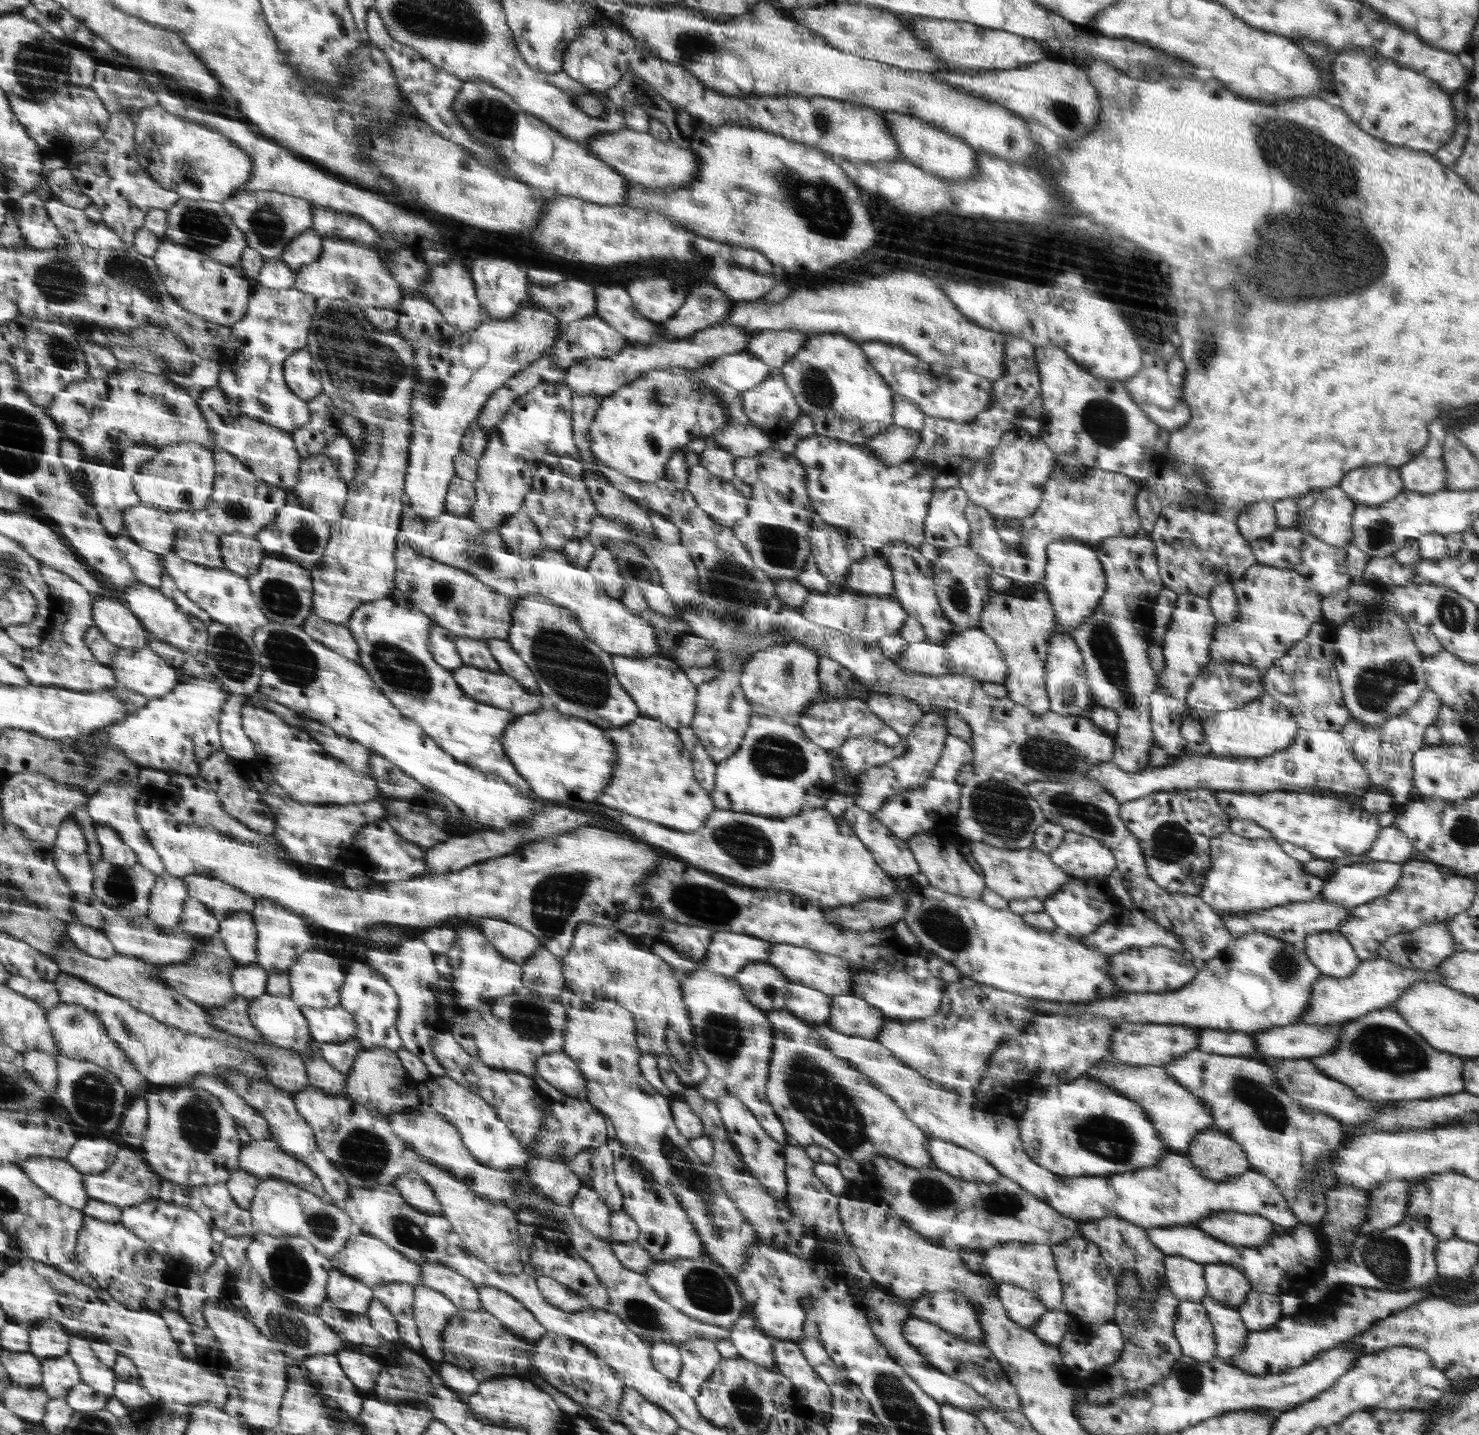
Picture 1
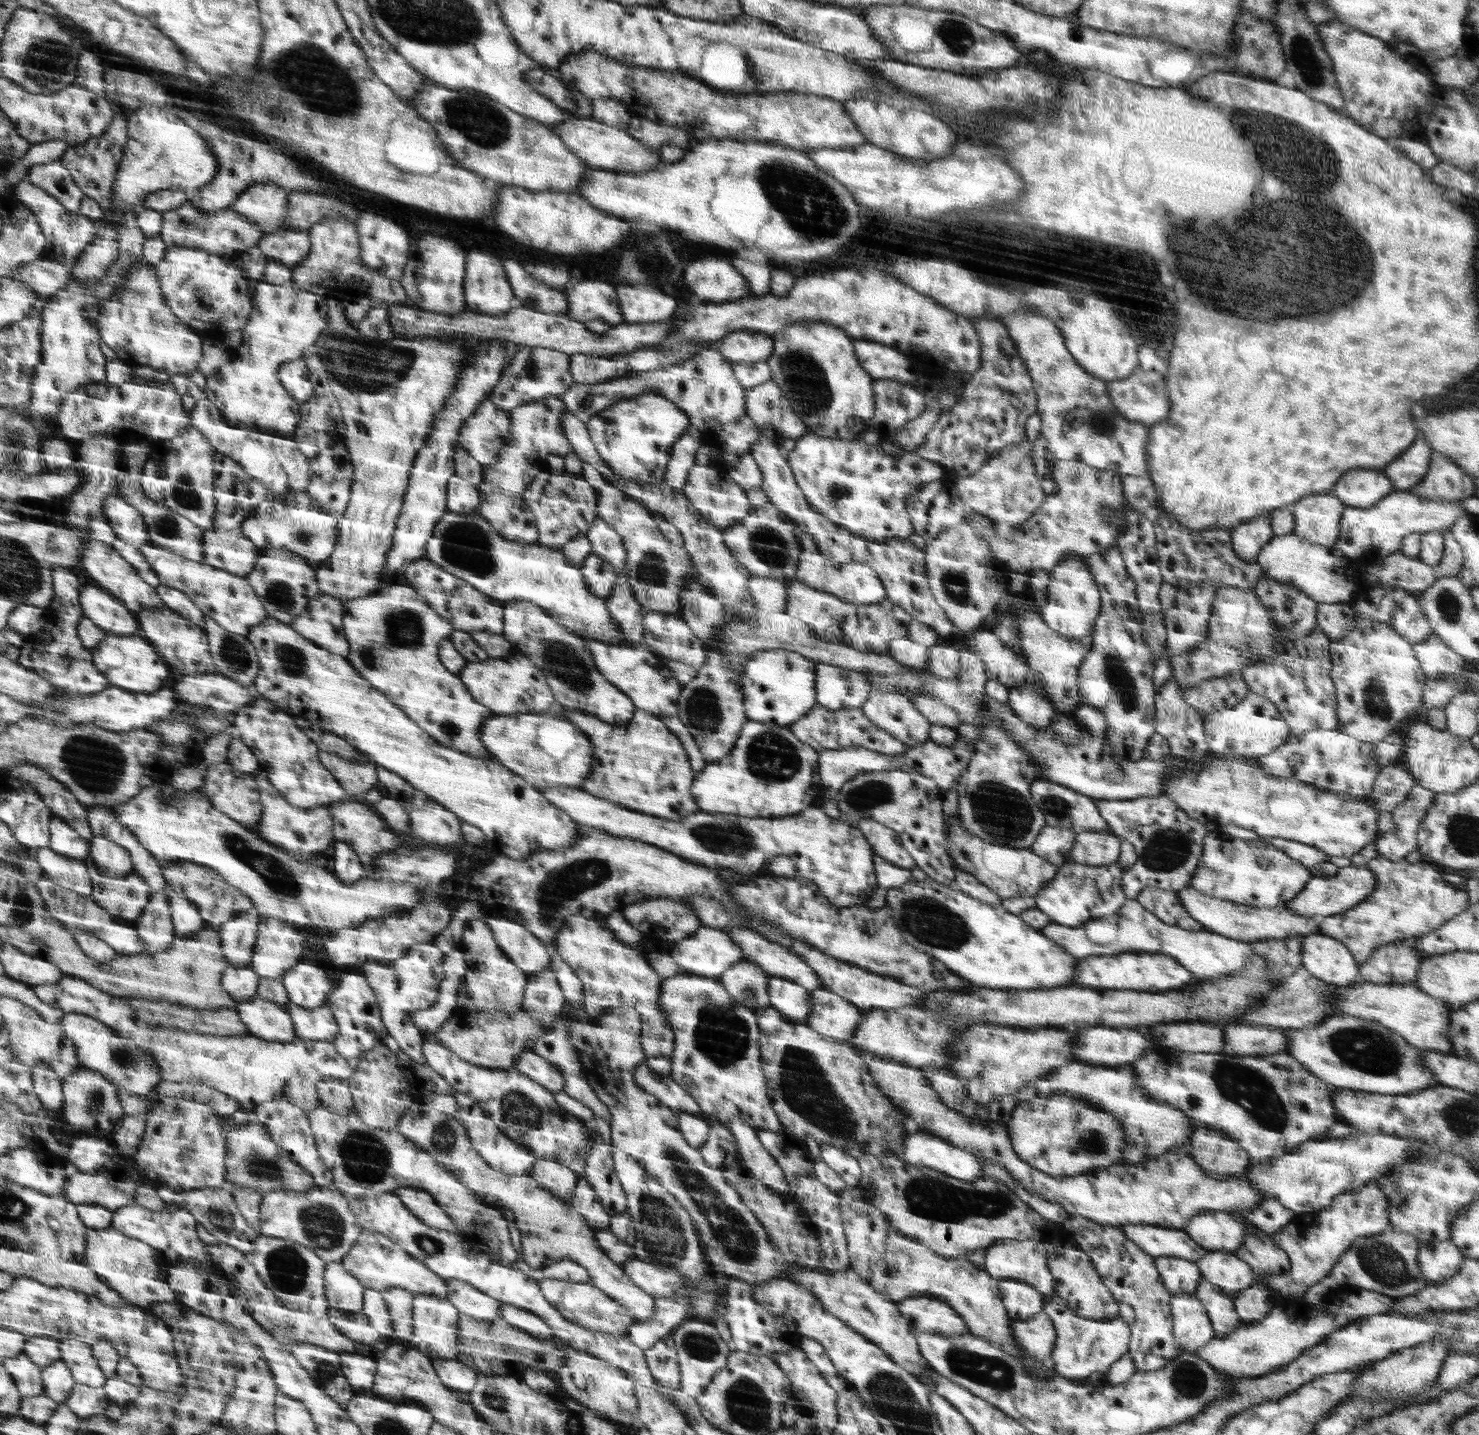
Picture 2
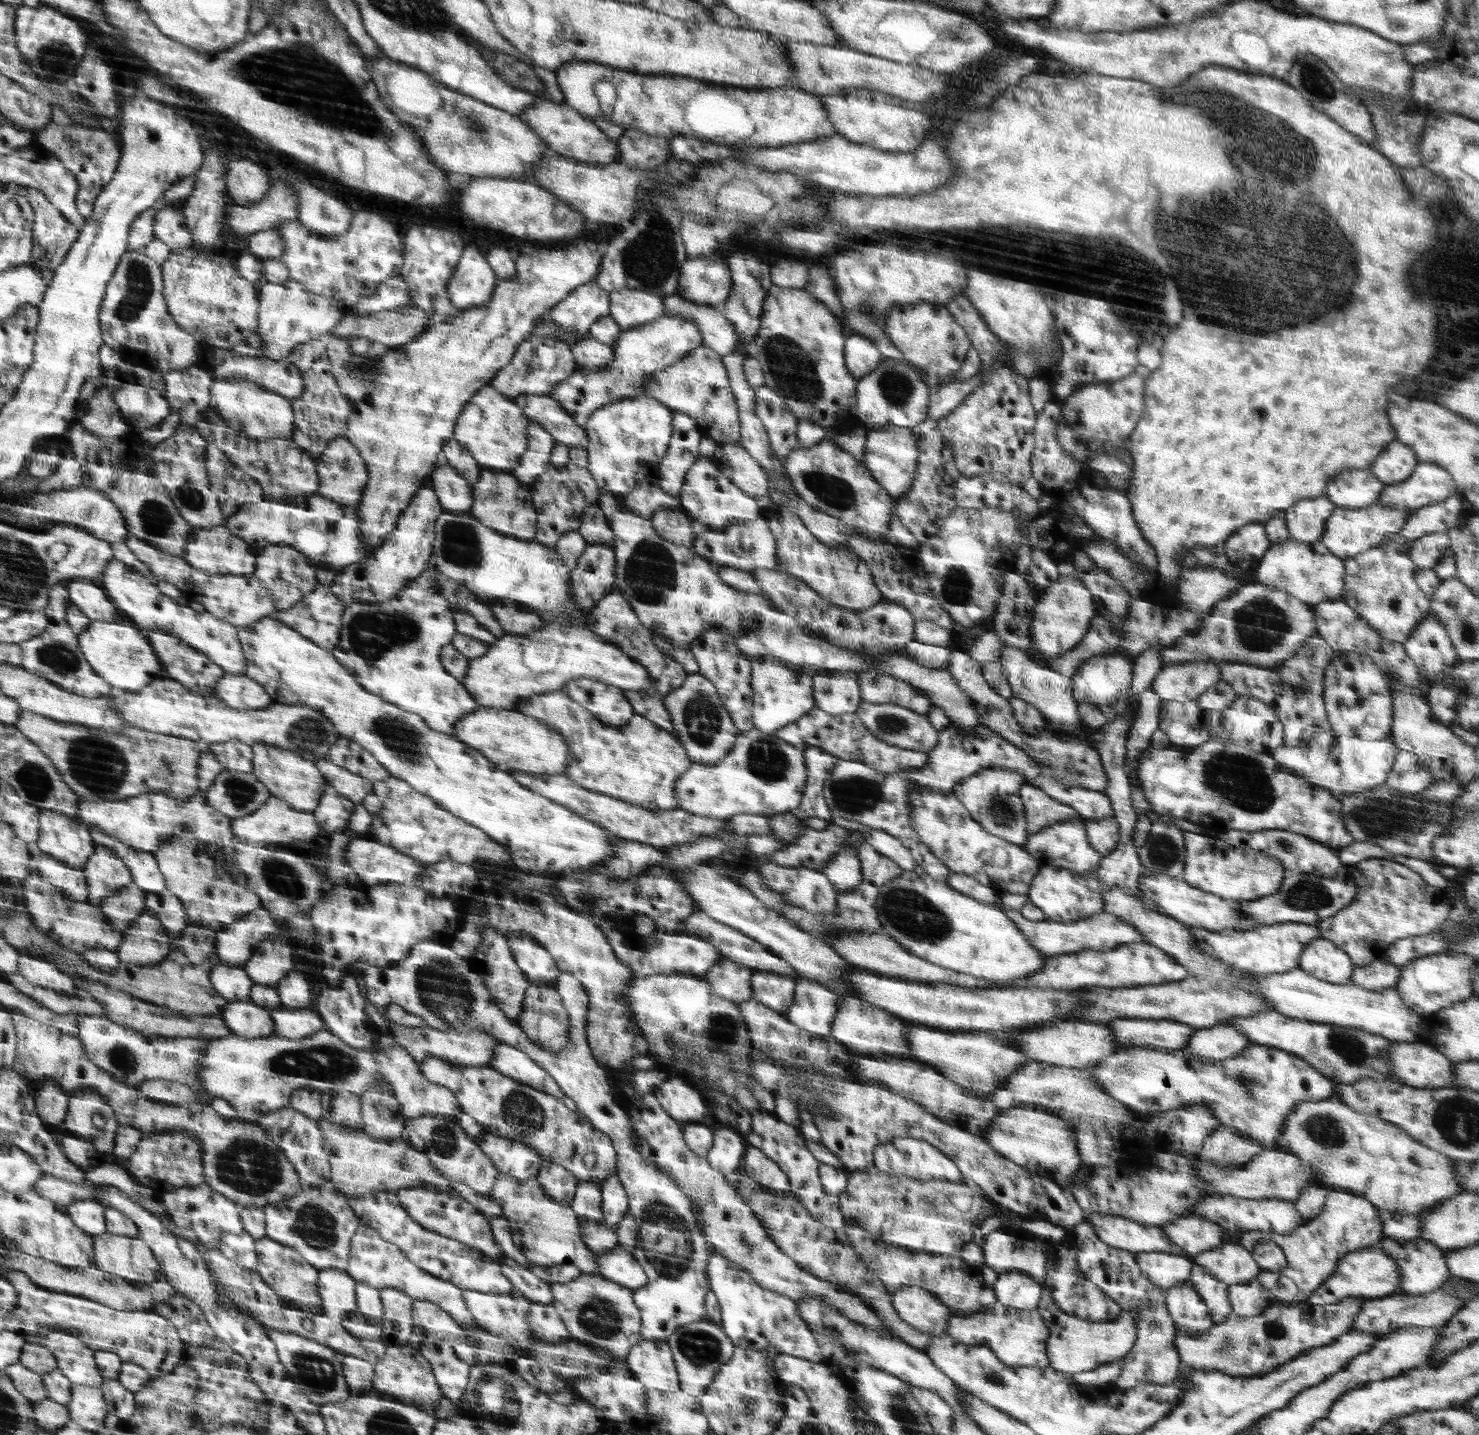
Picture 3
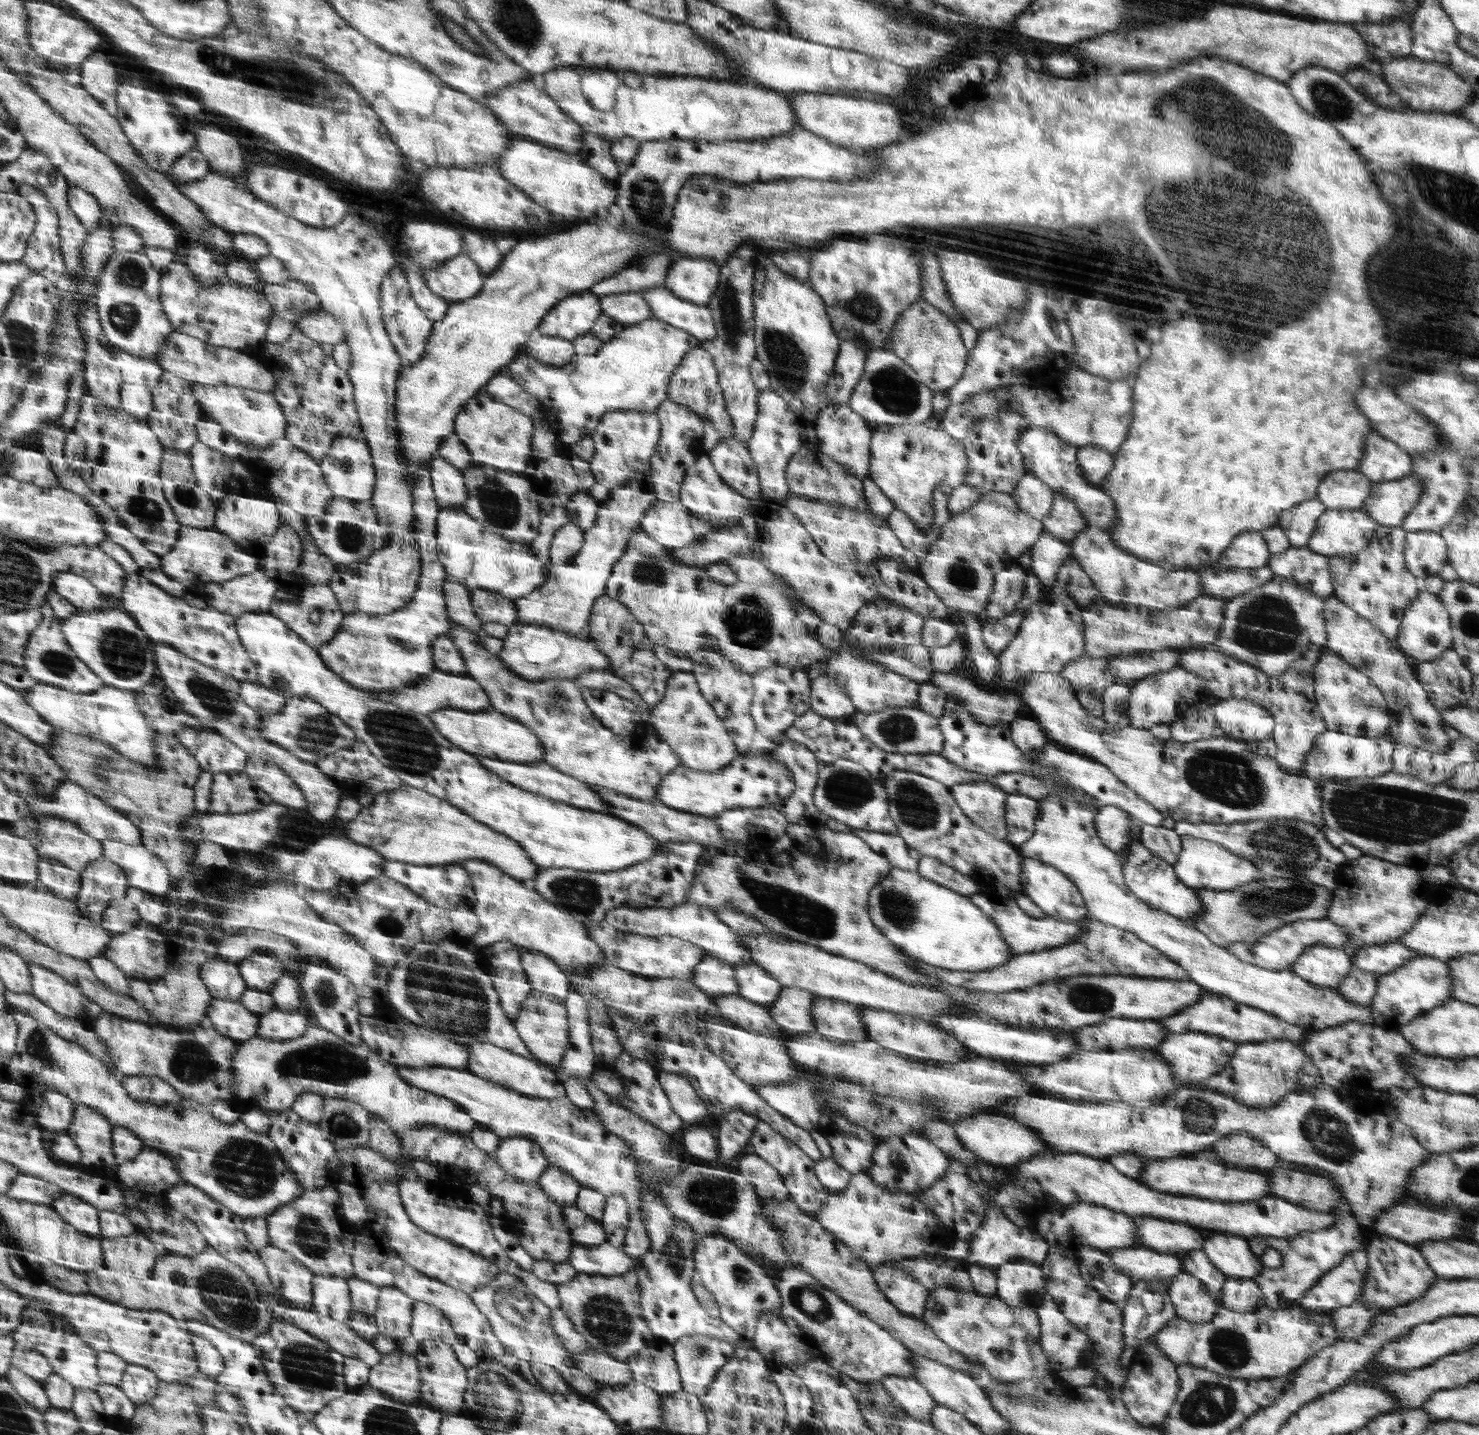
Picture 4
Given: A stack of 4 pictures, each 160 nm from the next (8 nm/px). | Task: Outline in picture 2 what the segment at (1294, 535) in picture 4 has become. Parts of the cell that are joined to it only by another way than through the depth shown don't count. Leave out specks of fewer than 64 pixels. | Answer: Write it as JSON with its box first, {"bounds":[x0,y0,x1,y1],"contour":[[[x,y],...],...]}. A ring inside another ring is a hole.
{"bounds":[1292,491,1345,546],"contour":[[[1333,491],[1302,497],[1292,504],[1293,534],[1322,546],[1336,544],[1345,504]]]}

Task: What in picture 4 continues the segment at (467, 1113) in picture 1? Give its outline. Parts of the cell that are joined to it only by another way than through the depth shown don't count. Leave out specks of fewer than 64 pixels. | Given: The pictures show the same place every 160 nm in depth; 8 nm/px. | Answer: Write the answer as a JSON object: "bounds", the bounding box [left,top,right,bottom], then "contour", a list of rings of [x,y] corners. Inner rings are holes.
{"bounds":[492,1138,550,1181],"contour":[[[526,1138],[504,1139],[492,1155],[506,1172],[525,1181],[538,1181],[550,1162],[534,1142]]]}

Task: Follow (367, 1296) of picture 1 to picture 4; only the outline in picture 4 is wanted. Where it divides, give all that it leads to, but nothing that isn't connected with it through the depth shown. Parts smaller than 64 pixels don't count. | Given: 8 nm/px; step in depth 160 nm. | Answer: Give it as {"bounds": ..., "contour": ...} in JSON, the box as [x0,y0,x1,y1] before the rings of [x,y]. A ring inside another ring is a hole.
{"bounds":[311,1274,353,1323],"contour":[[[328,1274],[315,1276],[311,1308],[320,1316],[346,1323],[353,1312],[348,1279]]]}

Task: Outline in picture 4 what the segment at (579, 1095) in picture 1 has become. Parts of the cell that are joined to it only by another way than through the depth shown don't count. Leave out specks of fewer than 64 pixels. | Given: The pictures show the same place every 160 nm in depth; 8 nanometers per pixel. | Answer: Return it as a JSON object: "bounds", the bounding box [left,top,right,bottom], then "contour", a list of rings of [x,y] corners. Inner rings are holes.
{"bounds":[466,1043,565,1099],"contour":[[[477,1043],[469,1046],[469,1065],[466,1067],[470,1073],[482,1077],[502,1087],[508,1087],[520,1094],[534,1098],[555,1099],[565,1096],[563,1080],[558,1078],[554,1071],[534,1059],[515,1054],[513,1051],[502,1049],[488,1043]]]}

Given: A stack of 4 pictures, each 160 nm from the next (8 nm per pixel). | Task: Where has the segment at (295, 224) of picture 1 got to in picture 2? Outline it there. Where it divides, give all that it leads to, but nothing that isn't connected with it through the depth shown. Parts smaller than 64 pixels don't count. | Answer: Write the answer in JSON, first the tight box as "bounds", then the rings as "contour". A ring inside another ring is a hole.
{"bounds":[230,184,289,236],"contour":[[[254,184],[241,195],[230,209],[246,215],[262,230],[262,236],[284,229],[289,192],[276,184]]]}

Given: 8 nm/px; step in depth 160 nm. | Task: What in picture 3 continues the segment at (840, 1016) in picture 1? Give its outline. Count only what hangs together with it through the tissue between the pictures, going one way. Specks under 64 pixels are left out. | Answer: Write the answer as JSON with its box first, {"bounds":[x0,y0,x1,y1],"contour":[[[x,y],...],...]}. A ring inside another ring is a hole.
{"bounds":[784,976,838,1036],"contour":[[[799,976],[795,979],[794,1004],[788,1007],[784,1016],[811,1034],[828,1036],[838,1010],[838,995],[816,981]]]}

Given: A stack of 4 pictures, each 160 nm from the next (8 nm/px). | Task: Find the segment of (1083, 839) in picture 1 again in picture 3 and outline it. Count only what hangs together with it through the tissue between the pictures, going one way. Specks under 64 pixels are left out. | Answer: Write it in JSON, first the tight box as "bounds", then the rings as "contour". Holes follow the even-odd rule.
{"bounds":[1085,817,1120,854],"contour":[[[1114,817],[1086,820],[1085,826],[1091,845],[1103,854],[1112,853],[1120,844],[1120,826]]]}

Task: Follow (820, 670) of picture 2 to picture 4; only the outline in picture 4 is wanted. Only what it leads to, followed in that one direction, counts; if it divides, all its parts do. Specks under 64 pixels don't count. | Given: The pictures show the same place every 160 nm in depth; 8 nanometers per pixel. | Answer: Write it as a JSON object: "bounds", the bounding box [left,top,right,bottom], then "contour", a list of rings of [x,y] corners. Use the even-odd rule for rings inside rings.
{"bounds":[810,675,856,718],"contour":[[[824,675],[811,680],[810,698],[811,710],[826,718],[840,718],[856,712],[843,688]]]}

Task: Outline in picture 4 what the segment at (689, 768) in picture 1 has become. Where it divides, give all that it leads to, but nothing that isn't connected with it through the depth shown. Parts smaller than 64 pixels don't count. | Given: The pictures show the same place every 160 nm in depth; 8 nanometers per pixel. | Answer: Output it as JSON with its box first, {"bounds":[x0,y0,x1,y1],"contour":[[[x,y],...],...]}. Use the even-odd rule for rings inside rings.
{"bounds":[446,624,681,799],"contour":[[[452,624],[446,634],[453,639],[466,662],[466,675],[477,679],[489,695],[492,707],[524,723],[545,747],[542,762],[592,786],[601,786],[632,798],[656,799],[658,785],[668,773],[681,765],[681,757],[669,742],[643,719],[636,732],[622,737],[614,734],[591,710],[581,687],[570,679],[529,681],[510,672],[498,654],[477,643],[478,632]]]}

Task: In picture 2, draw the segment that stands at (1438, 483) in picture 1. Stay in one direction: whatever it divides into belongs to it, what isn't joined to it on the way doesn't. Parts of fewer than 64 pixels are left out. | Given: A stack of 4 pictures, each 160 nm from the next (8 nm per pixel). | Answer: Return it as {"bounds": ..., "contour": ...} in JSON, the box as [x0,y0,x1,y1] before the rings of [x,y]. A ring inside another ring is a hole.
{"bounds":[1381,433,1432,491],"contour":[[[1420,433],[1406,450],[1381,470],[1392,481],[1396,490],[1408,491],[1424,478],[1432,455],[1430,445]]]}

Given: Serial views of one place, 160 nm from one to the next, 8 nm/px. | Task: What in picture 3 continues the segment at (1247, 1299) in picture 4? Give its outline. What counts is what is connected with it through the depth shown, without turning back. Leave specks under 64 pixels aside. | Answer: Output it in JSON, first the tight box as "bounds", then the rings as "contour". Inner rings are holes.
{"bounds":[1228,1280,1275,1317],"contour":[[[1257,1280],[1228,1288],[1229,1301],[1234,1314],[1239,1317],[1258,1316],[1275,1301],[1275,1297]]]}

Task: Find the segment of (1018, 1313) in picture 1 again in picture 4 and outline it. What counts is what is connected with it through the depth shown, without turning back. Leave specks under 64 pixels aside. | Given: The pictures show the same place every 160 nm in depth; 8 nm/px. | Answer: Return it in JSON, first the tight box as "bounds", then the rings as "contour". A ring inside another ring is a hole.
{"bounds":[995,1260,1048,1309],"contour":[[[1016,1260],[995,1268],[997,1276],[996,1297],[1010,1308],[1037,1309],[1048,1299],[1045,1275],[1041,1265],[1032,1261]]]}

